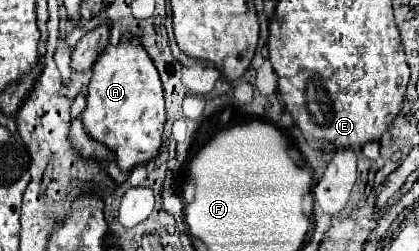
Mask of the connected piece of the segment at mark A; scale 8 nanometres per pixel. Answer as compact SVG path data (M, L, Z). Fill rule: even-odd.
M139 36L119 40L119 44L107 44L99 54L91 70L87 108L81 118L89 136L117 152L121 170L133 170L157 154L165 124L163 86L153 60L141 48Z

